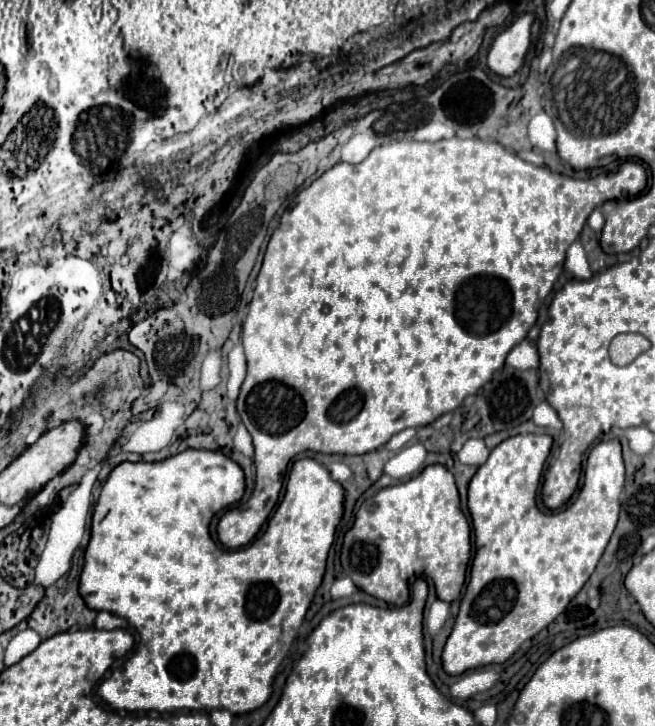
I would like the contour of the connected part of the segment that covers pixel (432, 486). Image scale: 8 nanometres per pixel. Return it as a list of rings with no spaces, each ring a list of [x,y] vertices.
[[[435,463],[405,483],[383,487],[361,503],[353,527],[343,537],[341,567],[359,589],[391,605],[407,603],[409,581],[423,573],[435,581],[439,599],[451,603],[465,583],[469,553],[471,529],[459,509],[453,473]]]

